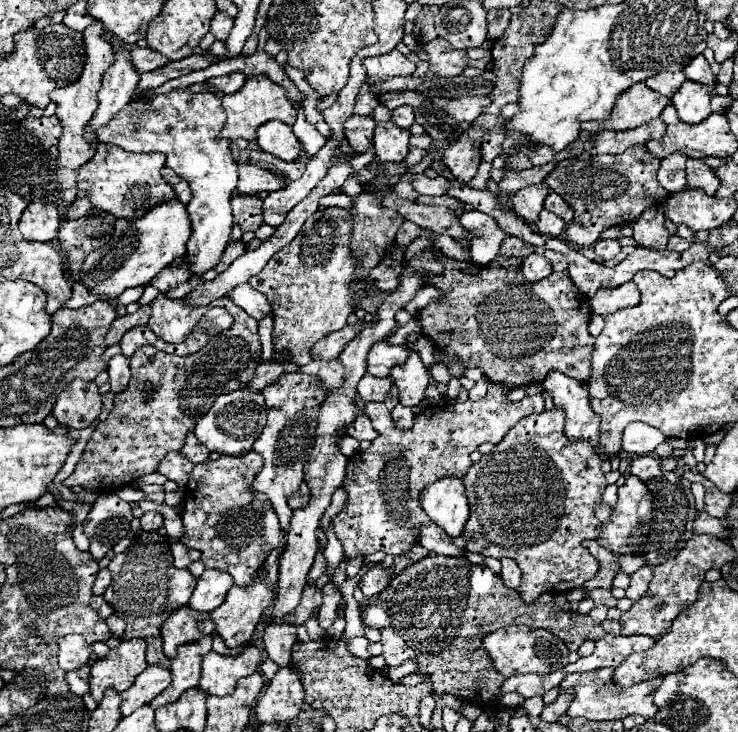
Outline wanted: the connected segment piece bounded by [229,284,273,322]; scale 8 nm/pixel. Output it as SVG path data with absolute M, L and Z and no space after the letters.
M243 284L243 286L237 286L235 290L229 292L231 300L241 306L251 318L255 318L257 322L261 322L265 316L271 316L273 314L273 306L271 302L261 294L257 292L255 288L251 288L249 284Z

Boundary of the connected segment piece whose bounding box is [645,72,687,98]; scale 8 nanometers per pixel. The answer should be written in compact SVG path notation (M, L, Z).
M675 72L675 74L657 74L655 78L647 78L647 86L655 92L659 92L661 96L671 98L671 94L675 94L675 90L679 90L679 86L687 80L687 76L683 72Z

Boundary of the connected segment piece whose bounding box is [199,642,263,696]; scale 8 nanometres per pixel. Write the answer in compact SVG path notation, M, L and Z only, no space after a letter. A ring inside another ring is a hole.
M253 642L245 644L239 656L223 656L211 650L203 656L199 688L207 694L227 696L235 690L239 678L257 672L257 668L261 666L261 658L261 648Z

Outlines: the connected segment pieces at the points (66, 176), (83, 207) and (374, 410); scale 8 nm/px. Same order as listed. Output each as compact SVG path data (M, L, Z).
M95 20L91 26L87 26L83 30L83 42L85 42L85 66L83 72L79 76L79 80L75 80L73 84L65 86L65 88L57 88L51 94L51 100L59 106L57 108L57 116L61 120L63 126L63 134L59 140L59 160L57 160L57 174L59 174L59 194L65 202L73 202L75 200L75 178L77 178L77 170L81 164L85 164L93 154L95 154L95 146L91 146L85 138L83 138L83 126L87 126L87 122L91 120L91 114L97 110L97 92L103 84L103 74L107 68L113 66L115 62L115 48L109 40L103 38L105 28L101 26L99 20Z
M77 198L77 200L69 206L69 210L67 210L65 218L67 218L67 220L77 220L77 218L81 218L89 208L91 208L91 204L89 204L89 202L85 202L83 198Z
M489 382L485 398L477 402L465 400L447 408L427 410L415 416L411 430L397 428L383 402L365 404L365 414L371 418L379 436L367 450L355 452L347 462L347 476L343 480L347 504L331 520L333 532L343 544L343 556L357 558L379 550L391 556L399 556L419 544L417 536L421 526L433 524L429 518L423 518L423 508L417 506L419 492L443 476L463 478L471 466L469 454L473 450L485 442L501 442L507 430L519 422L519 418L545 408L541 394L525 396L519 402L509 402L507 394L509 390L499 382Z

